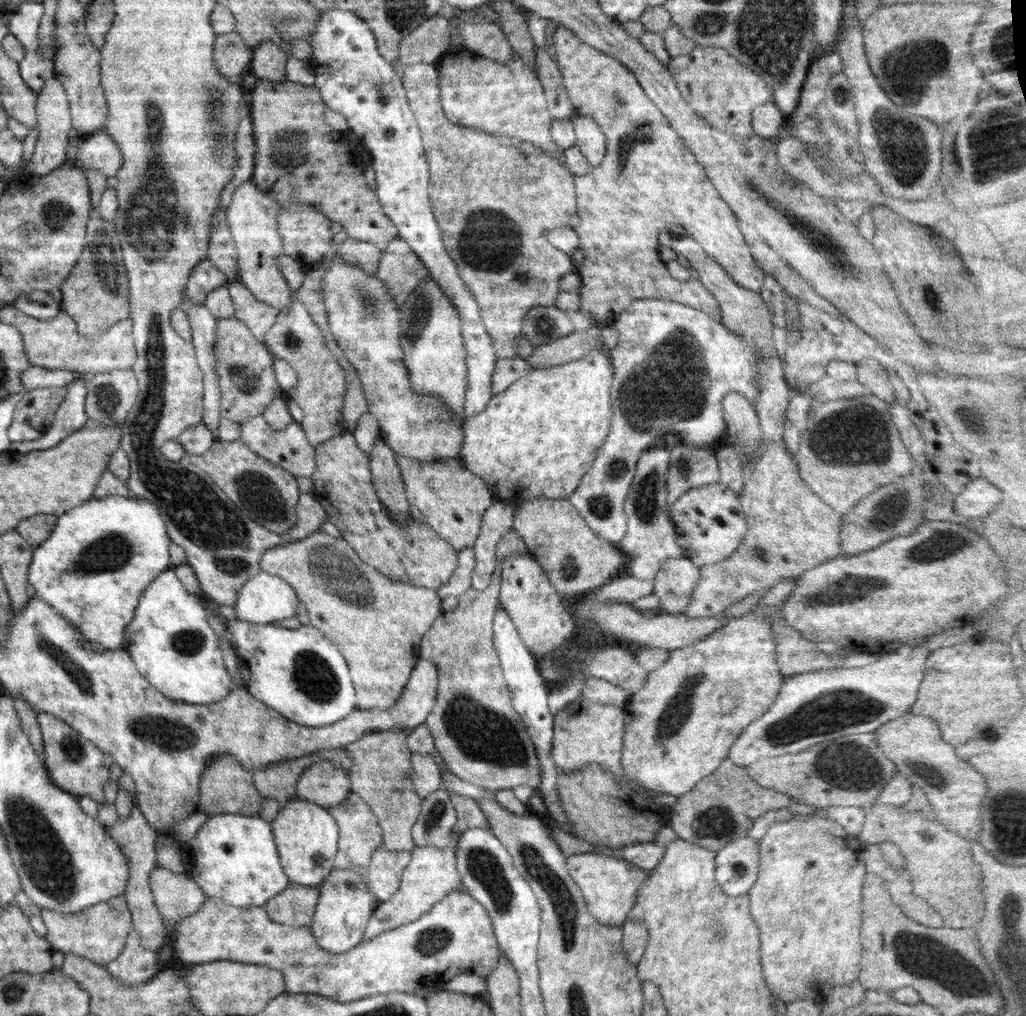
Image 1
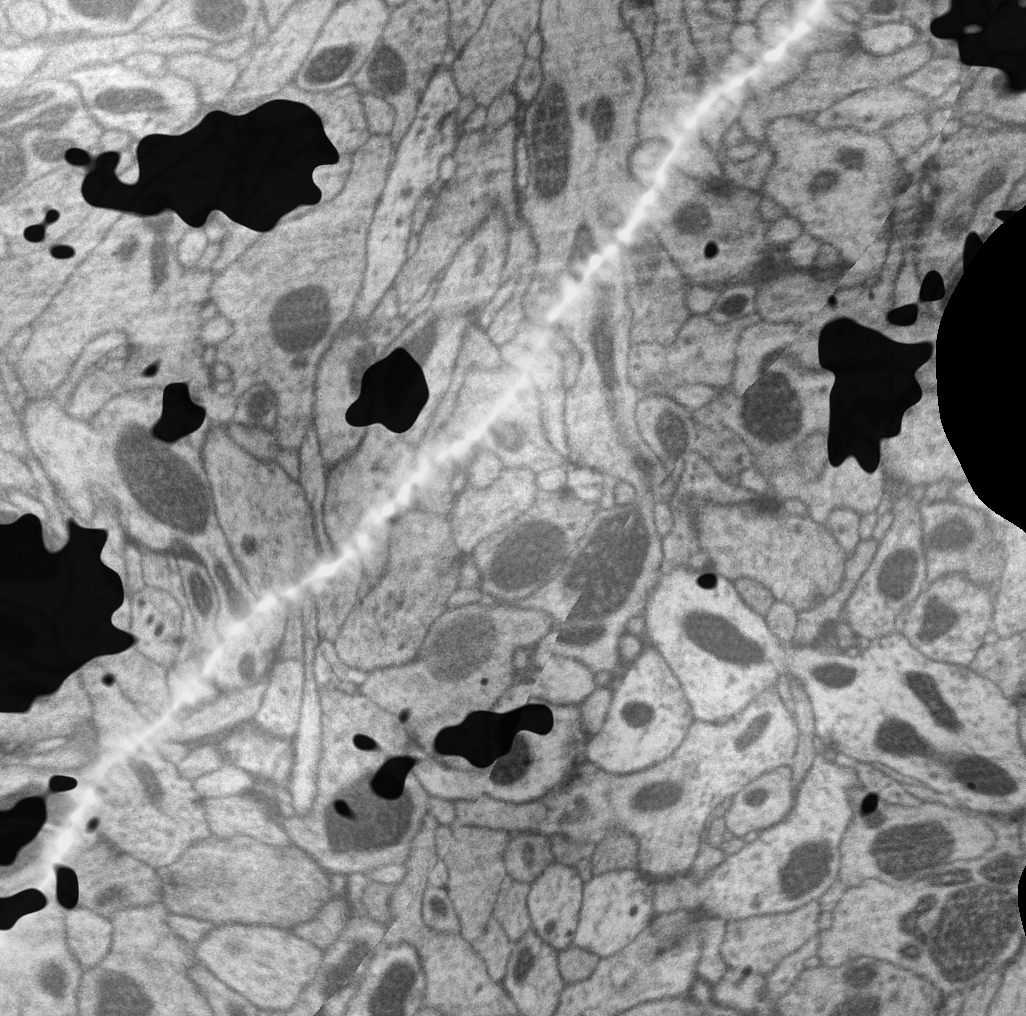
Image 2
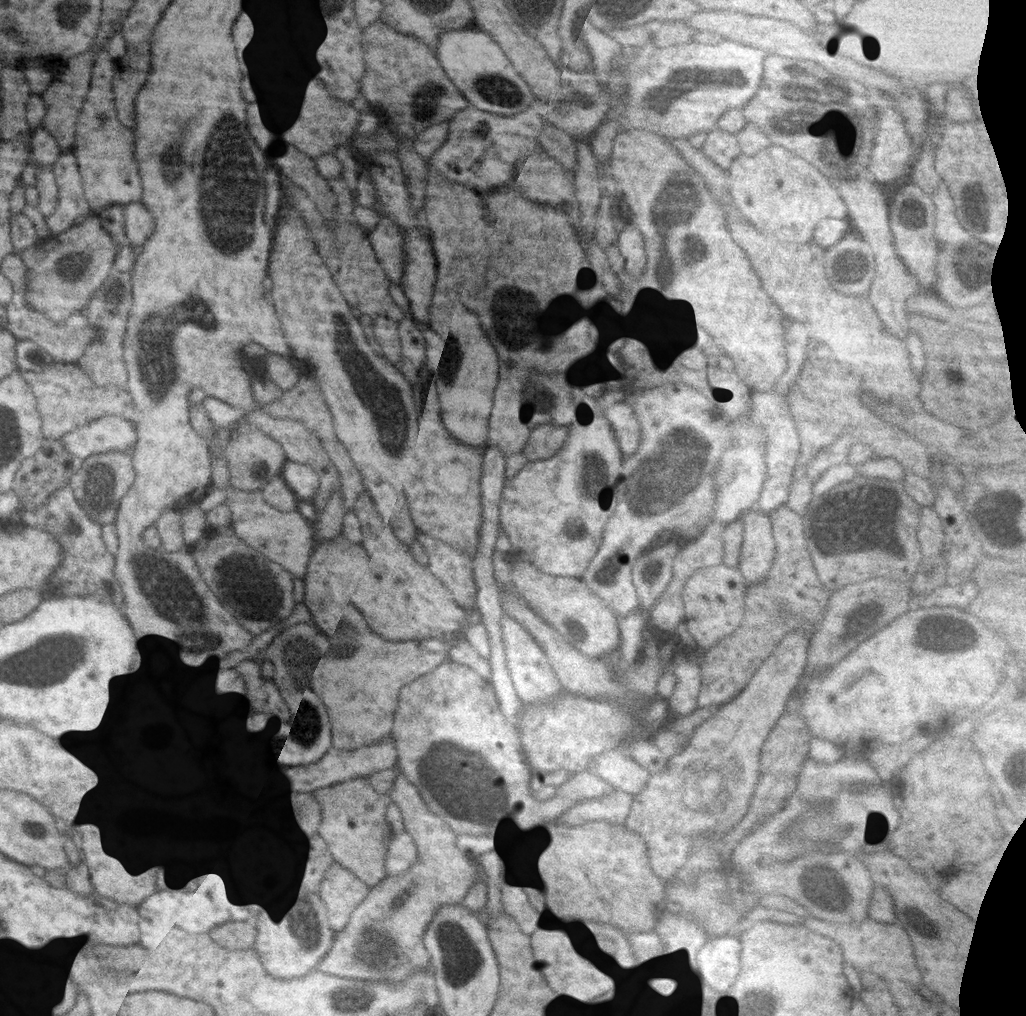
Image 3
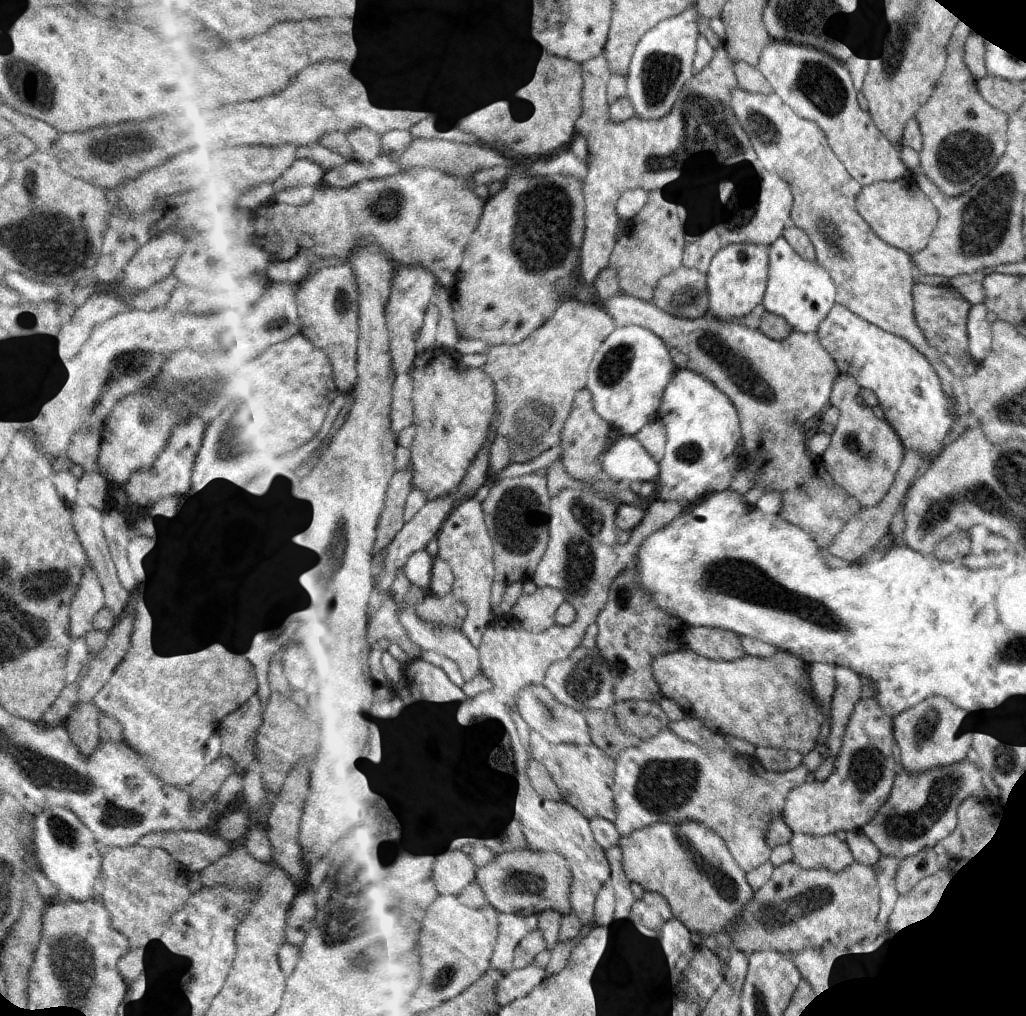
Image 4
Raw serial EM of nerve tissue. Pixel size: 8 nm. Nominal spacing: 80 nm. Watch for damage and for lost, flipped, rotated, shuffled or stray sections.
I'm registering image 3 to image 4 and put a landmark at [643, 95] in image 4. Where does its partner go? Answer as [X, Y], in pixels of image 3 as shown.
[463, 933]

